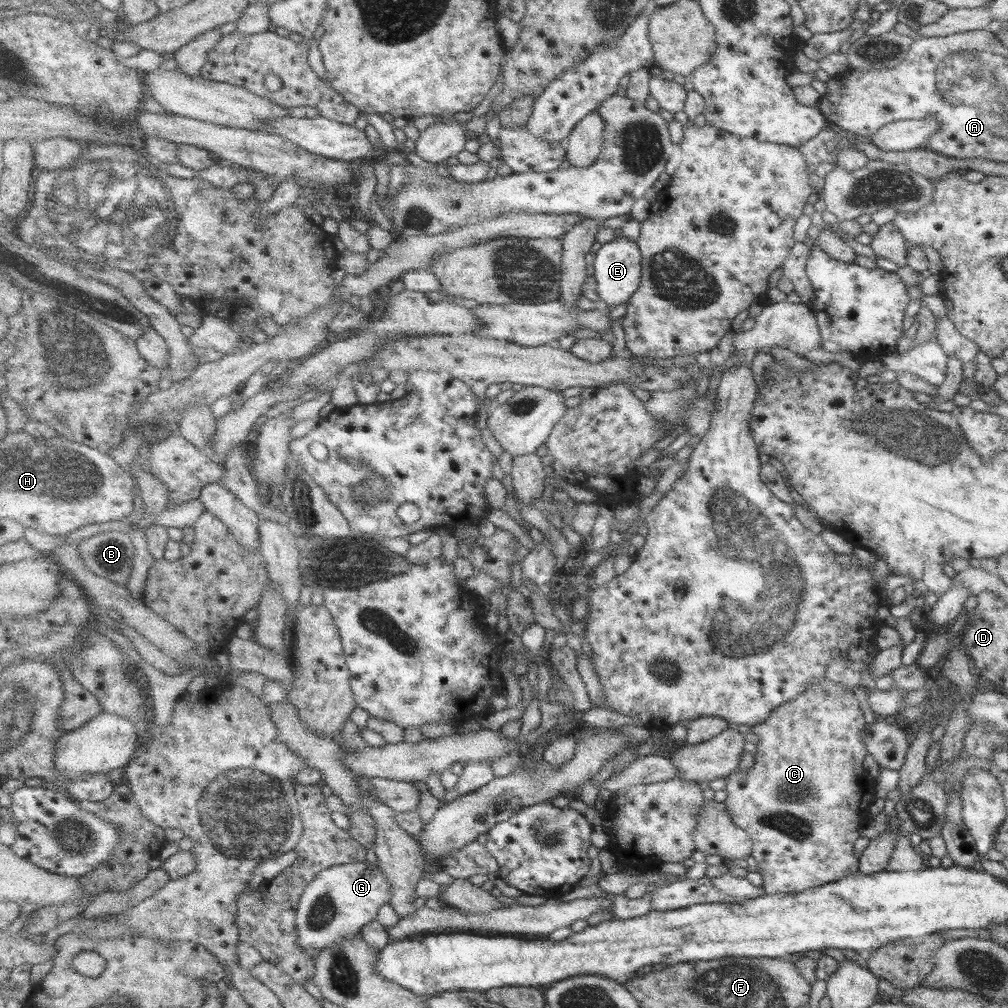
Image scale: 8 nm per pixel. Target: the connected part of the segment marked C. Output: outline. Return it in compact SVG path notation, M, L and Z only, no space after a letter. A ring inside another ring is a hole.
M822 678L818 682L812 682L803 691L803 694L798 694L795 698L776 706L767 715L765 721L750 726L751 733L757 737L757 741L754 744L755 753L752 754L754 764L746 771L737 768L724 778L724 791L726 792L724 805L733 824L742 828L752 842L750 855L755 860L757 872L761 875L761 880L763 880L762 885L759 887L763 892L767 894L797 893L839 880L845 875L858 870L858 858L853 855L853 842L859 838L859 828L866 823L867 807L874 801L872 777L861 765L861 761L866 755L865 747L861 743L861 734L865 730L865 725L865 720L852 691L844 688L838 682L831 682L828 678Z

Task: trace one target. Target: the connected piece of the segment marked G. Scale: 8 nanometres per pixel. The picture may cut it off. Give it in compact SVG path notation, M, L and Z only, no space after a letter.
M367 861L351 864L332 866L322 870L315 880L307 885L300 898L297 911L297 936L299 946L305 954L309 954L314 961L319 958L323 950L327 950L331 944L343 944L345 940L351 940L355 936L362 936L362 930L368 922L377 919L377 912L383 904L390 902L392 897L392 884L383 874L378 865L369 865Z

